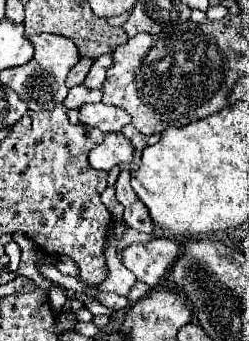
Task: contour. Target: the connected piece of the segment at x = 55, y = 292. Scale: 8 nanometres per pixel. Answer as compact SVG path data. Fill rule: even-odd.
M52 287L49 289L49 299L50 299L50 305L52 305L52 308L56 313L62 312L63 304L67 300L67 296L65 295L62 288L59 287Z

